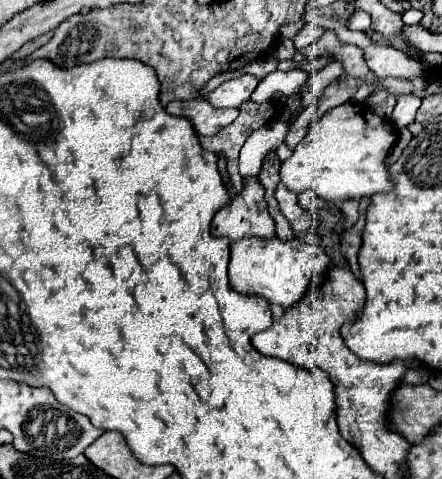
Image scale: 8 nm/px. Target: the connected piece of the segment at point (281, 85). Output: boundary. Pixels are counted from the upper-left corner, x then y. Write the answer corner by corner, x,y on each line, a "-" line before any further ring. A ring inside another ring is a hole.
277,70
277,72
271,72
255,88
255,92
251,94
251,102
255,102
255,104
267,102
277,92
291,96
293,92
301,90
301,86
307,82
307,78
309,76
305,72
301,72
301,70
289,70
289,72
279,72

